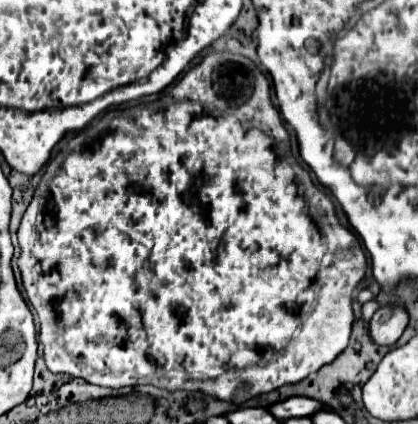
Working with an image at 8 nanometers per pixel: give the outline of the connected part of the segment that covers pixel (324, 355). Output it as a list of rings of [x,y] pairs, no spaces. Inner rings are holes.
[[[208,53],[204,61],[190,69],[162,99],[124,111],[110,111],[102,119],[88,125],[74,139],[70,139],[60,151],[58,159],[52,161],[50,171],[34,191],[34,199],[26,209],[18,231],[18,243],[22,249],[18,267],[22,271],[28,299],[40,319],[38,339],[44,345],[46,367],[52,373],[68,373],[88,383],[112,389],[146,384],[166,387],[168,391],[200,389],[224,401],[244,403],[246,399],[268,393],[286,383],[298,383],[310,373],[318,371],[322,365],[332,363],[348,345],[350,327],[354,321],[350,305],[352,291],[366,273],[366,259],[358,239],[352,235],[348,245],[344,243],[342,249],[336,247],[336,263],[344,263],[344,271],[336,271],[336,281],[330,281],[336,285],[322,285],[319,289],[314,277],[326,253],[322,231],[326,231],[326,221],[328,225],[334,225],[336,215],[332,203],[318,195],[318,189],[308,181],[306,171],[300,171],[290,151],[290,135],[282,125],[280,113],[270,103],[270,87],[266,77],[250,59],[236,53]],[[352,247],[356,247],[356,267],[352,267]],[[266,267],[270,267],[270,271],[262,277]],[[308,293],[309,300],[304,303]]]

